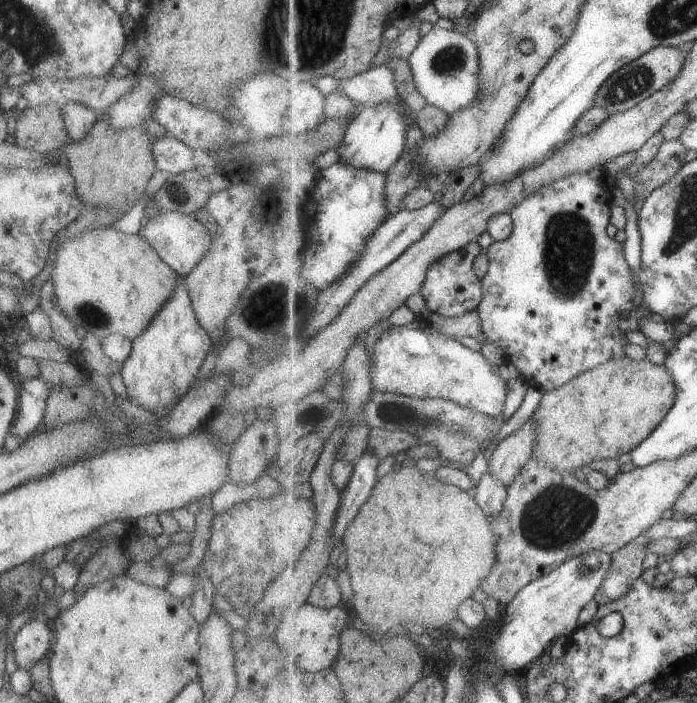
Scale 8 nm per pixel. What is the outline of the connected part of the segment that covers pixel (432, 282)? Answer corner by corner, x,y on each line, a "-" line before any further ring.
472,242
462,250
452,252
452,254
448,254
448,256
444,256
438,262
432,264
421,294
424,294
424,297
428,300
433,313
446,317
458,317
480,308
485,300
485,295
483,279
476,274
475,263
476,258
483,251
478,242

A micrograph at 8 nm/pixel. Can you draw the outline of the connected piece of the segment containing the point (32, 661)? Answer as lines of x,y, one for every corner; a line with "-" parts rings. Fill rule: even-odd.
36,618
26,623
16,634
13,650
15,654
15,661
20,669
30,670
37,662
40,662
42,658
50,654
52,638
54,633
50,631
50,628
46,625
46,620
42,618

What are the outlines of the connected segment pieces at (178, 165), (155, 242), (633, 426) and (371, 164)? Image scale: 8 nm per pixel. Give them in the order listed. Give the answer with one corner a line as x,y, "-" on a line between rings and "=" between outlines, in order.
171,135
155,139
152,151
157,170
168,175
182,174
195,168
194,151
=
153,211
152,215
149,214
146,225
140,226
139,235
152,245
152,248
170,268
184,278
206,256
213,237
205,228
204,222
198,219
194,220
192,216
175,211
166,211
159,215
155,213
159,213
159,211
=
624,356
623,358
610,360
607,364
600,364
600,367
592,368
592,371
584,372
584,375
581,376
576,376
575,380
572,380
569,384
564,384
564,387
558,388
556,391
545,392
544,398
535,411
536,418
538,418
538,422
540,422
540,428
542,428
542,430
540,430
538,444
535,446
535,456
544,466
556,466
556,468
560,468
562,472
570,471
573,473
574,470
578,470
578,468
584,469
585,459
616,459
620,458
622,454
632,453
636,448
640,447
640,444
644,443
644,440
650,438
660,427
660,424
663,424
664,420
670,415
672,408
675,408
676,400
678,400
678,391
674,372
672,372
665,363
658,365
652,363
652,360
647,357
643,360
632,360
632,358
=
386,100
375,106
363,107
360,117
351,123
344,144
331,159
341,159
356,168
388,174
406,152
408,134
412,130
415,114
404,101

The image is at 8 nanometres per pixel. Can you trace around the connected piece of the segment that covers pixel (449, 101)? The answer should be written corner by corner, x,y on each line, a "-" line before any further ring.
434,27
408,60
413,80
429,104
444,108
451,116
470,108
480,96
480,56
474,38
460,28
444,30

